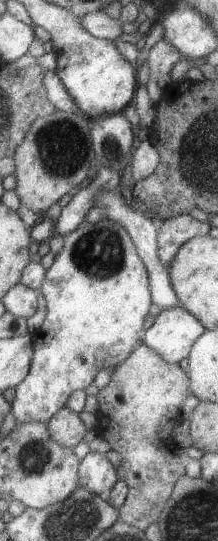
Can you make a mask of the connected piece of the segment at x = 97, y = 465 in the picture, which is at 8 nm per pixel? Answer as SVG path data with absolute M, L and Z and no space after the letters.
M90 451L79 464L79 484L94 494L106 496L118 479L117 468L104 453Z

